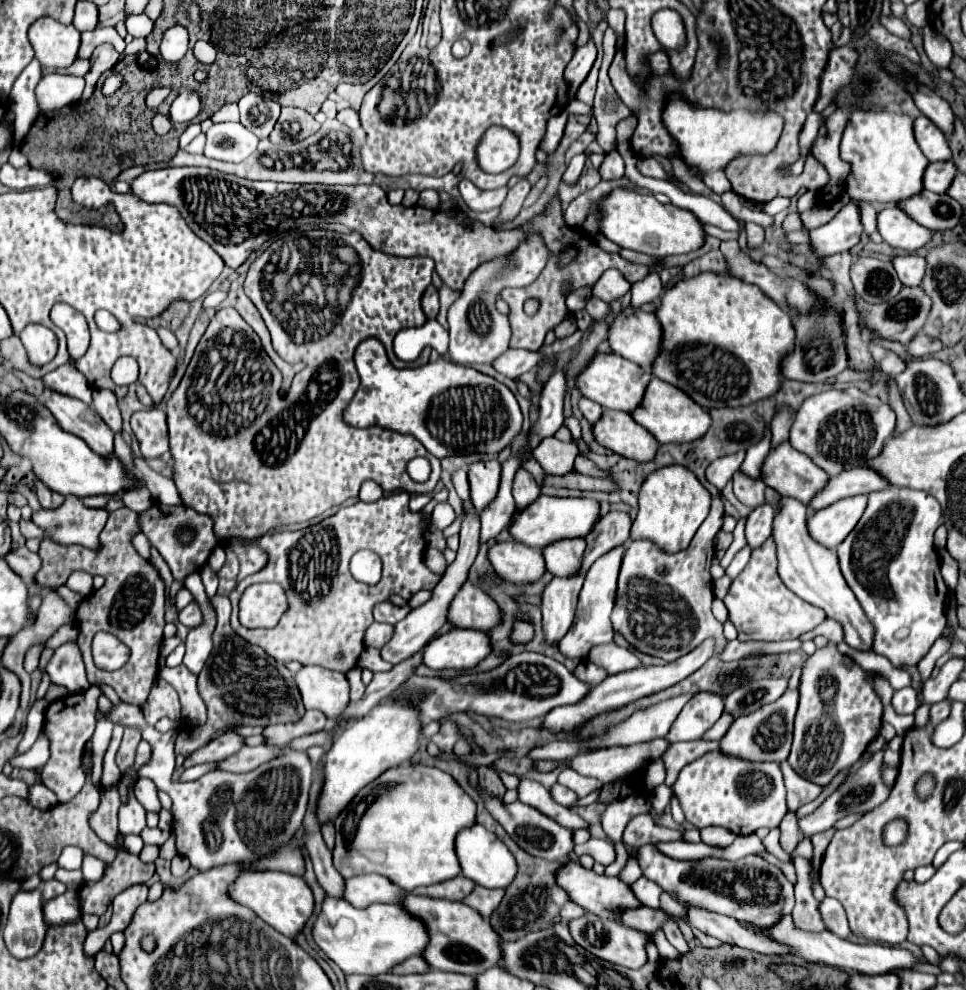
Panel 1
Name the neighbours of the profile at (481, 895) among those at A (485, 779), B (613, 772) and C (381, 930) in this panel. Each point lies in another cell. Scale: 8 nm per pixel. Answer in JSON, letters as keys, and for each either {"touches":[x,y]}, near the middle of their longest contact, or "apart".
{"A":"apart","B":"apart","C":"apart"}

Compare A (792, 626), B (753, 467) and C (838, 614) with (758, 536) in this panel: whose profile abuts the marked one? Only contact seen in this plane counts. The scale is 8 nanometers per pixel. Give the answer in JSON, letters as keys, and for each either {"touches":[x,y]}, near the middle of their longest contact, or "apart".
{"A":{"touches":[762,544]},"B":"apart","C":{"touches":[772,523]}}

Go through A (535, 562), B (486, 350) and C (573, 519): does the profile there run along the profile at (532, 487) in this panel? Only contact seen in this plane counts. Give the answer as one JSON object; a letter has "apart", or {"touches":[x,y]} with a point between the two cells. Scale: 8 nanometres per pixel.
{"A":"apart","B":"apart","C":{"touches":[529,505]}}

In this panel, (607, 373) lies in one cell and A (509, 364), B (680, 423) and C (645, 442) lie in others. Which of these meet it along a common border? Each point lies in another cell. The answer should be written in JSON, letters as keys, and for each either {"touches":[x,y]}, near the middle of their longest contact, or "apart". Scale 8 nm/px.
{"A":"apart","B":{"touches":[644,395]},"C":{"touches":[617,410]}}

